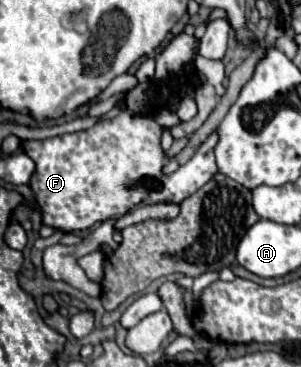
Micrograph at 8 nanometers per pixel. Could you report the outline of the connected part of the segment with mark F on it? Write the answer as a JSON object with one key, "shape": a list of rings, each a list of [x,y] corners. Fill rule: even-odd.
{"shape":[[[122,110],[116,118],[102,120],[88,130],[22,142],[24,154],[36,164],[28,186],[36,196],[42,222],[60,232],[78,232],[88,230],[96,222],[120,218],[142,204],[180,204],[198,192],[218,172],[214,160],[218,134],[210,134],[184,166],[166,176],[162,173],[165,161],[160,144],[162,132],[152,116]],[[144,180],[150,180],[148,190],[142,188]]]}

